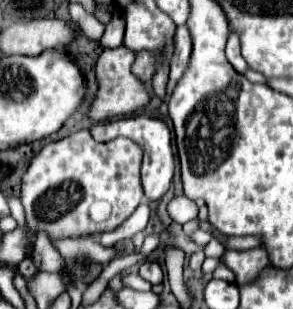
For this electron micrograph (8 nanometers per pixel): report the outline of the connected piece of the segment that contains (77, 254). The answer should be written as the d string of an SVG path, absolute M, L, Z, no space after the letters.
M100 234L92 235L95 240L90 236L88 238L76 238L76 240L54 240L52 244L58 248L58 252L64 258L71 258L74 260L89 261L90 256L98 262L110 262L114 258L114 250L112 248L102 248L100 244Z

